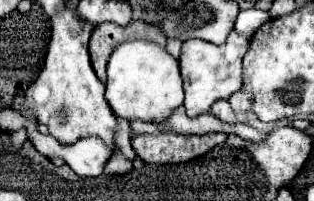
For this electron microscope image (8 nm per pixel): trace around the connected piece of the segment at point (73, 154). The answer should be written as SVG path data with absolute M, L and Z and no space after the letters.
M90 135L82 137L70 147L56 143L52 155L62 157L70 165L70 169L80 177L98 177L104 173L104 167L112 157L112 151L110 147L106 147L106 143L102 143L102 139Z

